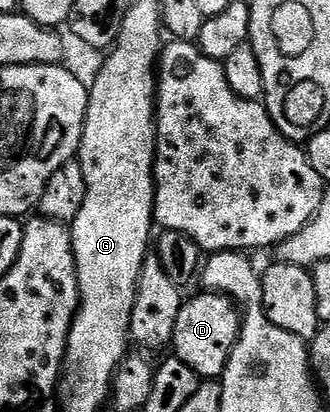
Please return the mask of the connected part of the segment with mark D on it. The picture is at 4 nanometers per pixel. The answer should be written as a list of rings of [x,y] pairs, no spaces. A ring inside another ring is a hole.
[[[204,291],[203,296],[195,296],[186,301],[177,314],[174,355],[185,366],[189,366],[201,378],[219,378],[227,371],[227,359],[239,341],[241,312],[234,300],[217,292]]]

